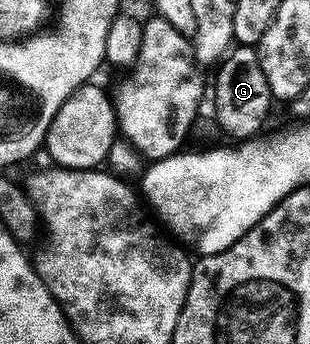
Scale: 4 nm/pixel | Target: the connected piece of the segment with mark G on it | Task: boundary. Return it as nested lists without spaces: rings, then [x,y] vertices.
[[[236,45],[228,50],[216,71],[217,121],[235,139],[255,138],[274,104],[270,83],[266,83],[266,71],[262,71],[259,52],[251,45]]]

